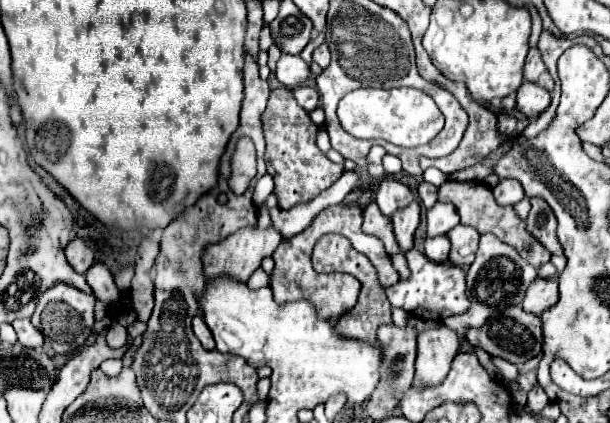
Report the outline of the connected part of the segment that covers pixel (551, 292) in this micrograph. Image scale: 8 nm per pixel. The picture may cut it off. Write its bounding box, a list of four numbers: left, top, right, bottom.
[523,277,559,315]

